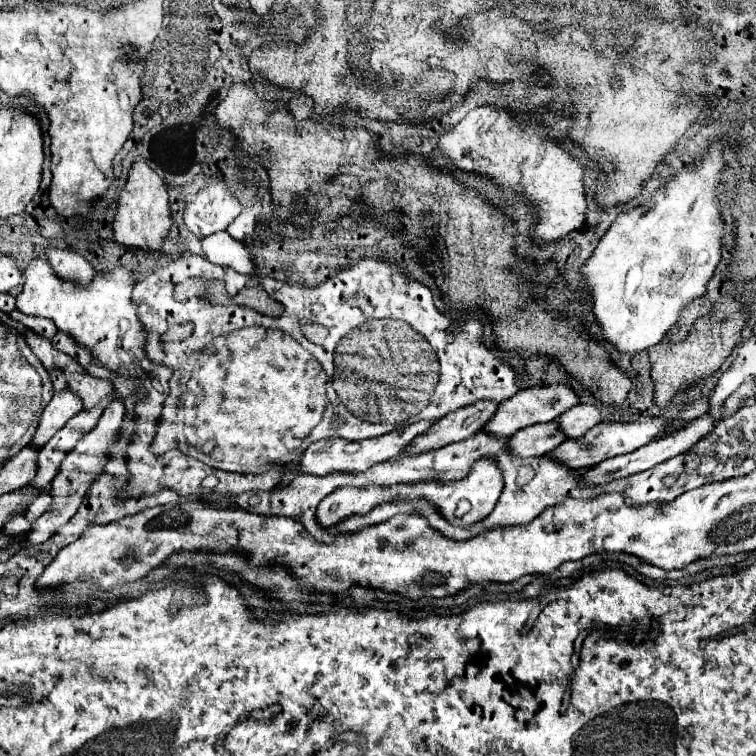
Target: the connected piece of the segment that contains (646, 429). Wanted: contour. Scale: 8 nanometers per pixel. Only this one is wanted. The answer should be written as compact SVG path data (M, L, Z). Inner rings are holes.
M643 416L631 424L601 422L601 424L593 426L589 432L585 432L581 438L567 438L549 456L559 460L561 464L567 464L573 470L587 470L587 468L591 468L591 466L595 466L607 458L613 458L619 454L629 454L629 452L641 448L643 444L649 444L651 440L657 438L657 434L665 432L667 426L669 426L669 420L665 420L665 418L643 418Z

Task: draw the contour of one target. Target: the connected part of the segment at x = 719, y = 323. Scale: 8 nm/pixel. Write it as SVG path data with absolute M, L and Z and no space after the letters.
M725 296L719 304L713 306L713 312L707 316L701 316L693 330L687 334L687 338L679 344L655 344L649 348L649 362L651 362L651 380L655 384L653 388L653 402L659 408L665 408L671 398L677 392L685 392L691 384L697 384L705 378L709 378L713 372L719 370L719 366L725 362L725 358L731 354L731 350L741 342L741 330L745 326L745 318L749 314L743 310L741 302L733 300L731 296Z

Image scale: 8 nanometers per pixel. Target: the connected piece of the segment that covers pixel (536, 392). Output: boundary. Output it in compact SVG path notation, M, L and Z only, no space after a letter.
M563 384L533 386L533 388L527 388L527 390L519 390L515 396L511 396L509 400L505 400L505 402L499 404L495 416L483 426L483 432L491 434L495 438L511 438L521 428L555 420L559 414L563 414L565 410L569 410L571 406L575 406L577 402L579 400L577 400L575 392L569 386L563 386Z

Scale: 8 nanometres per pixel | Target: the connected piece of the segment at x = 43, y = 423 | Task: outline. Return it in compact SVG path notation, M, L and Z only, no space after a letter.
M71 390L57 392L51 398L51 402L45 406L45 410L39 418L39 426L37 426L29 446L31 448L45 446L55 436L55 432L61 430L81 408L83 408L83 402Z

